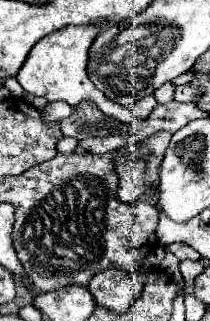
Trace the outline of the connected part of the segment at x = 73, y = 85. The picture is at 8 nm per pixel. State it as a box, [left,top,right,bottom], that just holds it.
[16,24,136,122]

